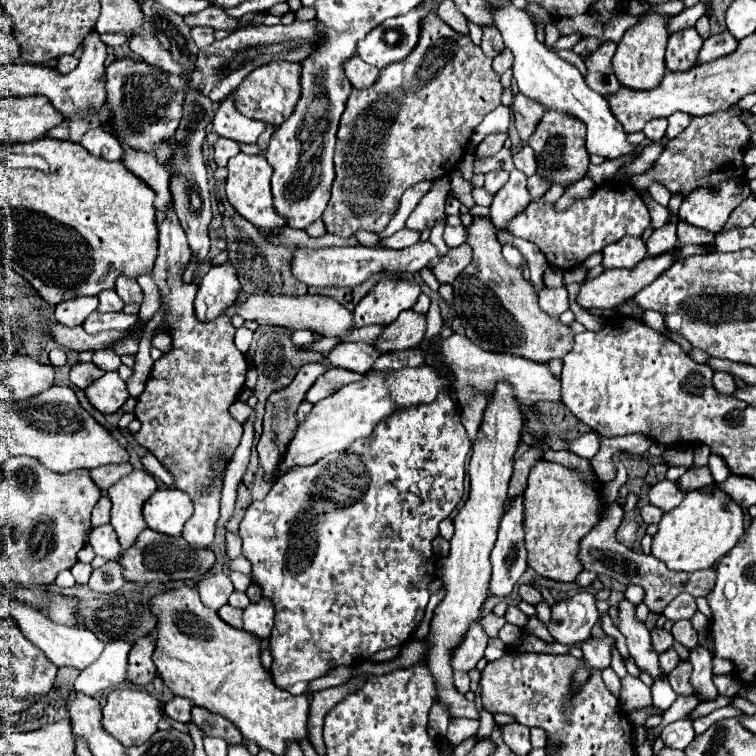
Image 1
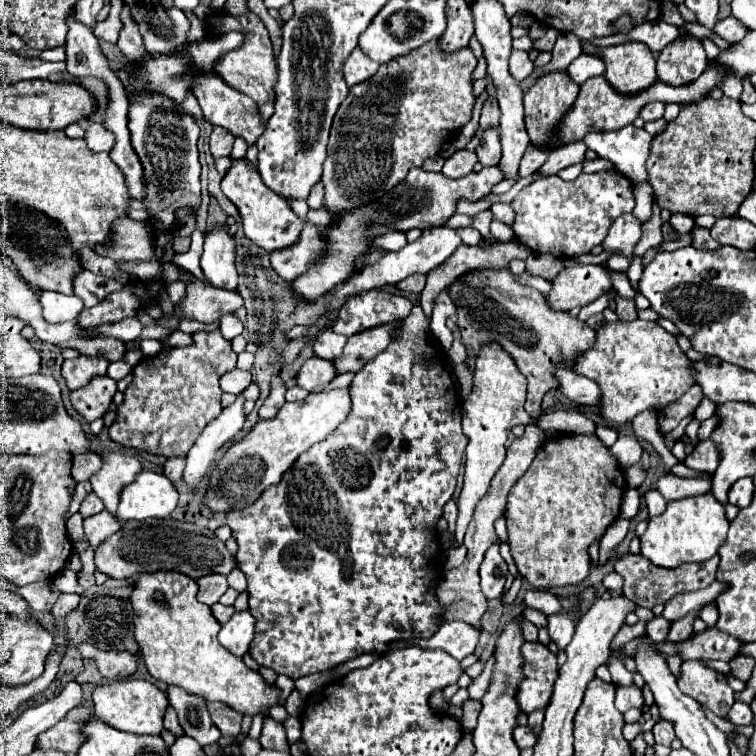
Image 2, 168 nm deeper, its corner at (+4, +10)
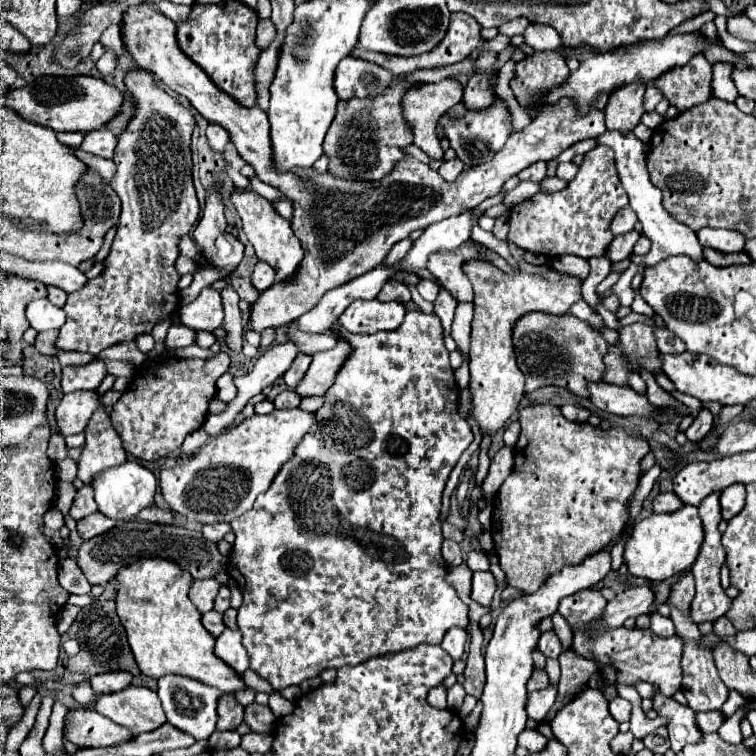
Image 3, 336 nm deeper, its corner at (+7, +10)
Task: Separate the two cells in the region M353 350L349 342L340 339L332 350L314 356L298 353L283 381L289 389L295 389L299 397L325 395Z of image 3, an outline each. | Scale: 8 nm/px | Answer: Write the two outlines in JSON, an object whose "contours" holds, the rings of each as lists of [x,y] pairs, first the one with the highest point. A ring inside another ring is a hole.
{"contours":[[[[340,339],[332,350],[314,354],[310,369],[295,392],[299,397],[325,395],[353,350],[349,342]]],[[[298,353],[295,362],[285,372],[283,381],[288,385],[289,389],[296,389],[296,386],[303,382],[304,376],[308,373],[312,363],[312,356],[308,354]]]]}

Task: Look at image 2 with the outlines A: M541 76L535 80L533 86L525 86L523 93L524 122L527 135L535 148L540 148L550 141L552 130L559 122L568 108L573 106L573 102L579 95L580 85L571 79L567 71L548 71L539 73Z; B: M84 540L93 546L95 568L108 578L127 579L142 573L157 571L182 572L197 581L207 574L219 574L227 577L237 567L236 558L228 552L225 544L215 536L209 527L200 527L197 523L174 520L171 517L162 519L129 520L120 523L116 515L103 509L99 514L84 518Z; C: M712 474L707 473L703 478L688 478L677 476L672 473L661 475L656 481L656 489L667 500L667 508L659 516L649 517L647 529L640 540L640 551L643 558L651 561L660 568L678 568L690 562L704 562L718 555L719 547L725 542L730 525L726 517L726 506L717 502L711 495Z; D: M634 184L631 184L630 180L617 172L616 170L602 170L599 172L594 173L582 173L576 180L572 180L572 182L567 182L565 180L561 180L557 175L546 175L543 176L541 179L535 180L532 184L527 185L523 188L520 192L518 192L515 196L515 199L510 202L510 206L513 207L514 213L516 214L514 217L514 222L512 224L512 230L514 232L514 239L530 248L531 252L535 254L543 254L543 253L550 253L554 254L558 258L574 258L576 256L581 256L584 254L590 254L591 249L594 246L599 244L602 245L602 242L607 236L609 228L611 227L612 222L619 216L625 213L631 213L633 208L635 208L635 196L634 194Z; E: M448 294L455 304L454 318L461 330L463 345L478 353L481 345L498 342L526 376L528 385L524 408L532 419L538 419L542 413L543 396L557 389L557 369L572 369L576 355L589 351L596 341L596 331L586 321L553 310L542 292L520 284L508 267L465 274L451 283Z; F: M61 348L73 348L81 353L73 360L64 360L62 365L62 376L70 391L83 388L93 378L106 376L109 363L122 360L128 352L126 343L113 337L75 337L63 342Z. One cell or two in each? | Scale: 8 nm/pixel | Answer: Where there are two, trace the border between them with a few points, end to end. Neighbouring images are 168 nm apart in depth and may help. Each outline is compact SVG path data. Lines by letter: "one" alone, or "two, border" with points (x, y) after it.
A: one
B: two, border (121, 523), (117, 531), (106, 537), (95, 548)
C: two, border (709, 493), (688, 497), (668, 501)
D: one
E: one
F: two, border (81, 355), (98, 355), (104, 357), (109, 362)

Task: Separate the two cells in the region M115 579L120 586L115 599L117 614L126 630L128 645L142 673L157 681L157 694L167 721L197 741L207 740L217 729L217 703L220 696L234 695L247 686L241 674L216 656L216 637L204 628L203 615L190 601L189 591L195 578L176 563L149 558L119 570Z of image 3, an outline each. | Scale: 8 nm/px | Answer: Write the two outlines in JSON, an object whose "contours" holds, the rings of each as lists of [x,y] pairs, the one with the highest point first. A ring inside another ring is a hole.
{"contours":[[[[149,558],[119,570],[115,579],[120,586],[115,599],[117,614],[126,630],[127,642],[136,665],[145,676],[157,680],[166,675],[181,675],[211,686],[212,689],[219,690],[222,695],[234,695],[247,687],[242,675],[225,665],[225,662],[216,656],[216,637],[204,628],[203,615],[190,601],[189,591],[195,578],[192,578],[187,570],[168,560]]],[[[166,675],[156,681],[157,694],[169,724],[176,726],[177,730],[182,730],[197,741],[207,740],[217,729],[217,703],[222,696],[221,692],[181,675]]]]}

